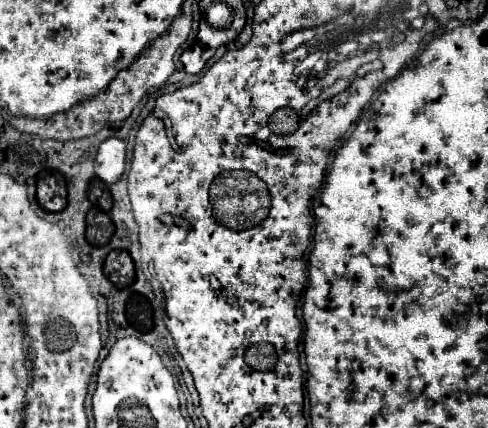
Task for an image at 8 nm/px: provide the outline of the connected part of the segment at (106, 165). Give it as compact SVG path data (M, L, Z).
M110 137L100 145L94 161L94 169L96 169L96 175L110 185L110 183L116 183L124 173L124 163L126 163L124 141Z

